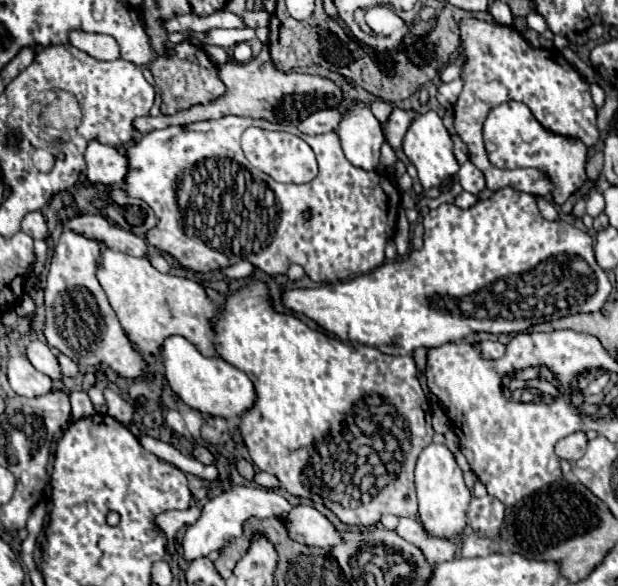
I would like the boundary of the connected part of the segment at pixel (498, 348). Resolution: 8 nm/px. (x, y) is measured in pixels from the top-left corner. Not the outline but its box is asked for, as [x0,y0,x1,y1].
[479,341,505,359]

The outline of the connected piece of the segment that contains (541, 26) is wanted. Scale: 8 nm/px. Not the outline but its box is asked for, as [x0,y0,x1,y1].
[527,11,547,33]

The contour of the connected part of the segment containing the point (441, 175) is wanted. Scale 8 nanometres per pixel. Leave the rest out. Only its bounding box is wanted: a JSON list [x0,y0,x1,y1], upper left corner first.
[403,111,459,189]

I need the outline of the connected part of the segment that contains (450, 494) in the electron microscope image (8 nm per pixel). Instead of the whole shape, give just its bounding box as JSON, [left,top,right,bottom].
[415,443,471,539]

